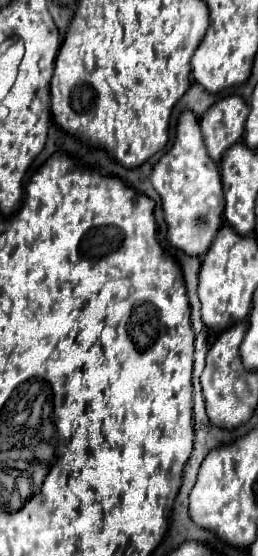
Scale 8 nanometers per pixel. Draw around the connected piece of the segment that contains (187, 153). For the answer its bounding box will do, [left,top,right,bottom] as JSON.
[151,110,223,256]

